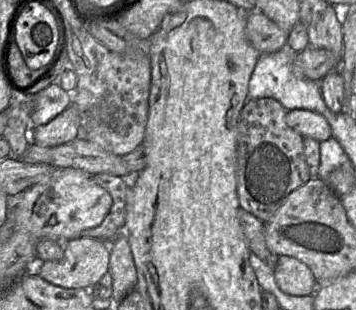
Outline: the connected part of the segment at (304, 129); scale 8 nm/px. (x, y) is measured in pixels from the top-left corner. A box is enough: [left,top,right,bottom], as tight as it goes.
[286,109,332,142]

